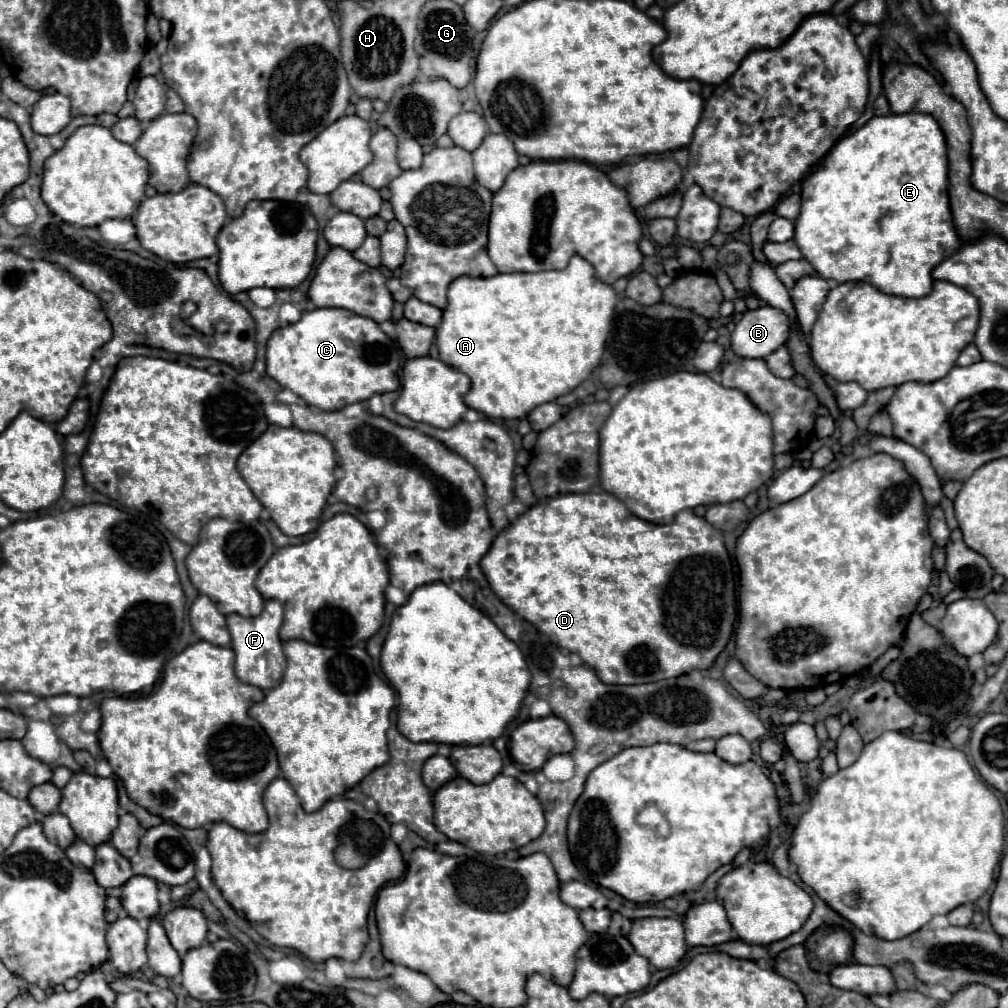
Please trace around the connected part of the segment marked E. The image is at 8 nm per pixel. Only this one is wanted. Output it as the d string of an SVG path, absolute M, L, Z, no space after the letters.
M908 112L908 114L888 114L888 116L874 116L868 120L860 130L854 134L842 138L832 152L826 156L826 160L816 168L814 174L804 178L802 182L802 208L800 216L794 222L796 234L794 240L802 252L802 256L814 266L814 270L826 278L836 282L870 282L876 288L880 288L886 294L894 296L906 296L906 298L922 298L924 294L932 292L932 270L946 258L950 258L954 252L960 250L960 236L956 234L956 228L952 226L952 212L948 206L948 150L944 142L944 134L940 130L940 124L930 114L920 112Z

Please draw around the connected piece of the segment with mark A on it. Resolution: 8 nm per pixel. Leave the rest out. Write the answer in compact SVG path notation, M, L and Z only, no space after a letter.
M578 254L570 258L568 266L564 270L548 270L548 272L514 272L514 274L496 274L490 278L472 278L472 276L460 276L456 278L450 288L448 288L448 306L444 310L442 316L442 324L436 328L436 346L438 346L438 354L440 360L460 372L464 372L470 380L472 380L472 390L464 396L464 402L486 414L488 418L526 418L526 414L544 404L544 402L552 402L558 396L564 396L568 392L572 392L578 384L582 384L592 370L600 364L600 358L604 354L604 346L606 346L606 338L610 334L610 324L612 324L612 316L614 316L614 306L618 302L618 294L614 292L614 288L606 282L602 282L600 278L596 278L594 274L594 266L580 258Z

